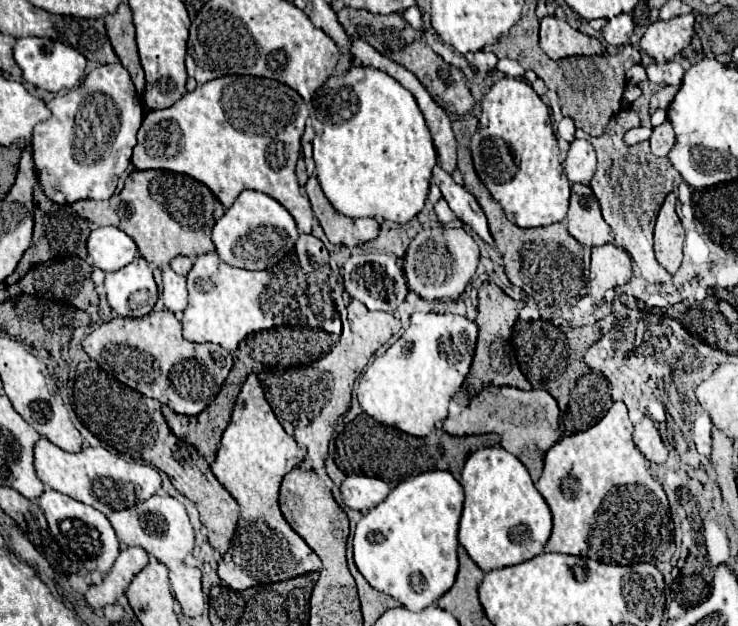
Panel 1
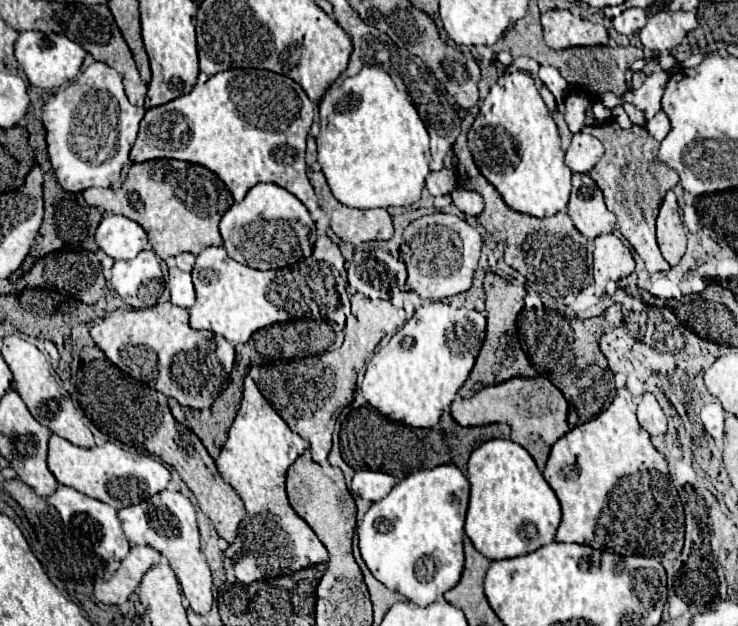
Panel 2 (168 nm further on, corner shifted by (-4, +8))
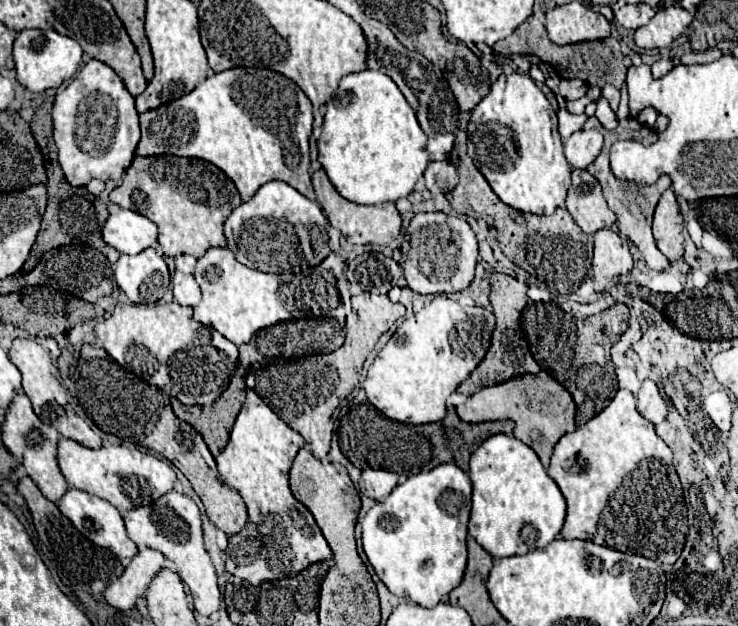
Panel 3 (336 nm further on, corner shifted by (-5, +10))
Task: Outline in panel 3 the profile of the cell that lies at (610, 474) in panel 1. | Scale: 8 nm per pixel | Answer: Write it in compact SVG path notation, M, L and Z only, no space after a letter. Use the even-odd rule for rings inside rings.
M619 389L609 407L559 439L551 457L549 475L567 501L567 517L561 529L563 539L587 539L661 563L675 563L679 559L687 535L687 507L673 467L673 453L655 433L655 427L639 415L635 409L635 395L629 389Z

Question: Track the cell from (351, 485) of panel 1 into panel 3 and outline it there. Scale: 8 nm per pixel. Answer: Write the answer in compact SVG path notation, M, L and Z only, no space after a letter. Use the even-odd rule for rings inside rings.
M365 469L359 481L361 491L375 501L383 501L395 489L395 485L397 485L397 475L383 469Z

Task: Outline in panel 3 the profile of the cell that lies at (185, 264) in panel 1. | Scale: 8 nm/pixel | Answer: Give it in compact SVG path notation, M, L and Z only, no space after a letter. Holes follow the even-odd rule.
M179 255L179 257L175 257L175 267L179 271L183 271L183 273L193 273L195 271L195 263L197 263L197 259L191 257L191 255Z

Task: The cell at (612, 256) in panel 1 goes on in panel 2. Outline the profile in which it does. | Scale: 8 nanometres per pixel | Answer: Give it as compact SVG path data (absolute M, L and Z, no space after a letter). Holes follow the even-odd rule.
M614 233L600 235L594 241L594 281L604 291L608 281L618 281L634 271L634 257L622 239Z

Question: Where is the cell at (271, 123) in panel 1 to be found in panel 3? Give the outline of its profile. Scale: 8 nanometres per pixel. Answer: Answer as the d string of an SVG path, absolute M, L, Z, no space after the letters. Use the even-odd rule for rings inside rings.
M237 67L215 73L199 83L189 95L151 109L141 115L141 141L137 145L137 155L177 155L177 157L197 157L223 169L227 177L239 189L243 201L249 201L255 191L273 181L285 181L295 187L301 195L315 201L315 191L309 177L309 137L313 125L313 107L305 97L301 87L281 73L257 67Z

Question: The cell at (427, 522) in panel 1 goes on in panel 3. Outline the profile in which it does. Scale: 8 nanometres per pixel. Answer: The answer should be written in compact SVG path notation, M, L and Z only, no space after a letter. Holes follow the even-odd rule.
M455 463L437 465L431 471L417 473L397 485L391 495L379 501L363 519L363 549L377 577L397 597L407 597L421 607L435 607L463 579L467 565L467 523L471 511L471 479Z

